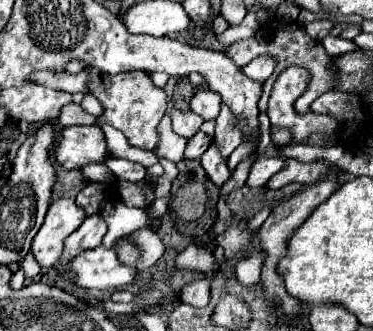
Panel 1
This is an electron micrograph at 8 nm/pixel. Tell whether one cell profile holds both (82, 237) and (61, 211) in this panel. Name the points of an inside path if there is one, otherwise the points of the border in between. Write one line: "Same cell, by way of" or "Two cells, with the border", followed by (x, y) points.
Two cells, with the border (54, 267), (64, 252), (65, 240), (83, 224), (86, 215)

